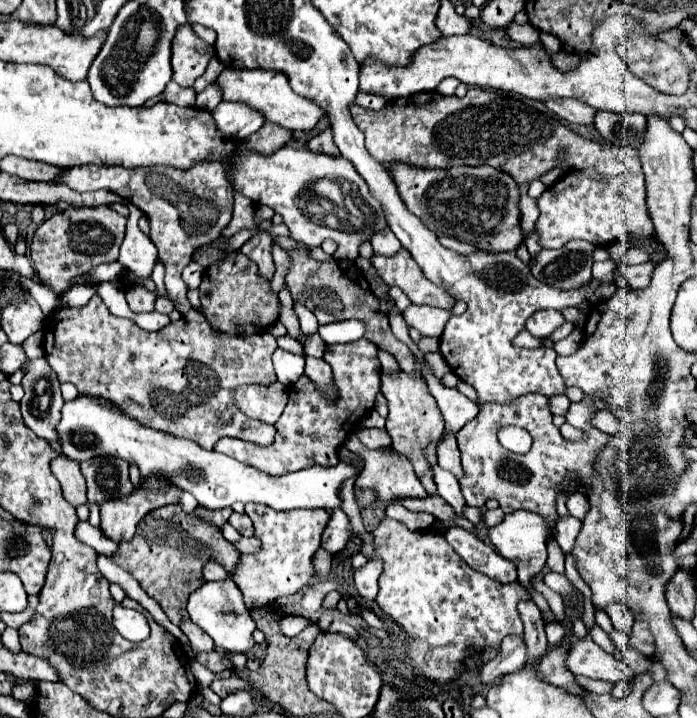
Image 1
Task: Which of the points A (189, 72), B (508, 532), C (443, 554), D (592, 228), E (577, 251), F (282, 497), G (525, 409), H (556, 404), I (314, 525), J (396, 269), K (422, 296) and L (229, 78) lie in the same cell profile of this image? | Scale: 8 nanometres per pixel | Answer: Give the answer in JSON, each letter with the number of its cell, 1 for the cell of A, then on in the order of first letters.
{"A":1,"B":2,"C":3,"D":4,"E":5,"F":6,"G":7,"H":8,"I":9,"J":10,"K":10,"L":11}

